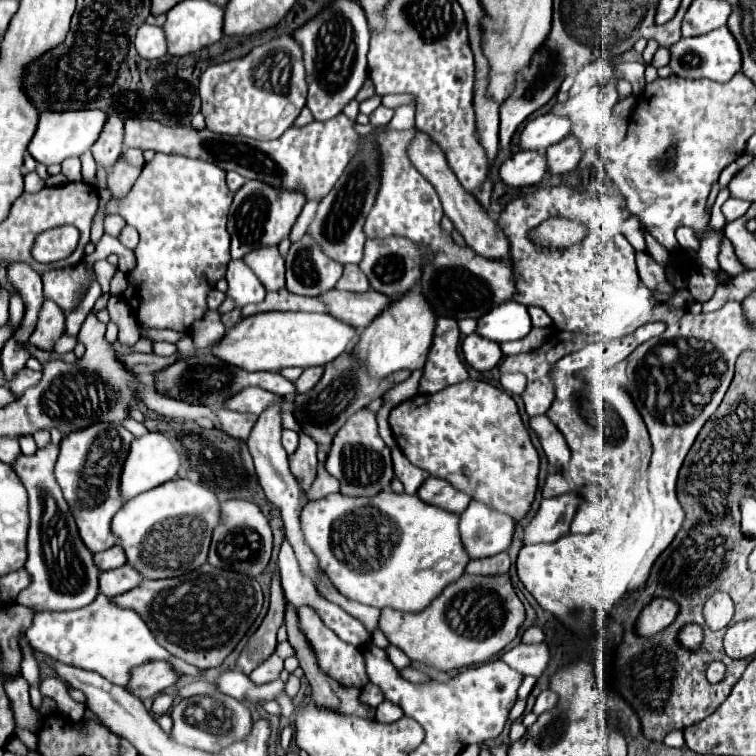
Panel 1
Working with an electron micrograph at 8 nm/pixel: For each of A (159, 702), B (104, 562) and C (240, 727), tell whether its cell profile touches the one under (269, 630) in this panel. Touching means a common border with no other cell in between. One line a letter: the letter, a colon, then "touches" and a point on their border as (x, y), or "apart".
A: apart
B: apart
C: apart

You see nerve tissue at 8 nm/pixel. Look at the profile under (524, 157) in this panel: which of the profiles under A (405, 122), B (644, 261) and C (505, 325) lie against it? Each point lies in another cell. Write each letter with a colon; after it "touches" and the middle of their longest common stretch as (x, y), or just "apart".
A: apart
B: apart
C: apart

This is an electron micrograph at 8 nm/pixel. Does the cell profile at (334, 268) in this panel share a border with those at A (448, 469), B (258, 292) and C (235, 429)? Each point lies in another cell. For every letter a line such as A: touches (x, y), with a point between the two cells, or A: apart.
A: apart
B: apart
C: apart

